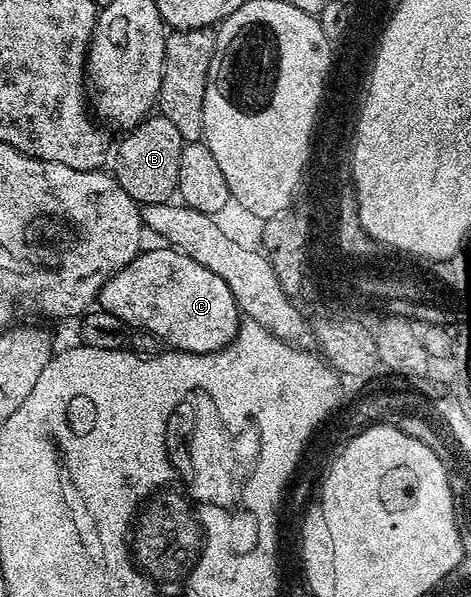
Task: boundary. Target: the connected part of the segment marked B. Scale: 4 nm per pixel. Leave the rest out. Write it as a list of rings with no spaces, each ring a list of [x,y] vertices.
[[[149,116],[122,137],[119,151],[115,154],[115,170],[113,169],[113,176],[121,188],[125,188],[132,200],[143,206],[168,201],[179,189],[181,152],[185,145],[181,132],[177,132],[168,118]]]

